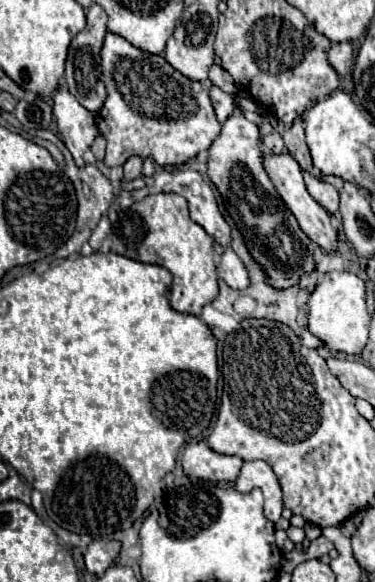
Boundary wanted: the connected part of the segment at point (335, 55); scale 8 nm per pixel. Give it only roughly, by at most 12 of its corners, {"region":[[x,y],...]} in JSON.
{"region":[[331,43],[329,63],[337,75],[355,63],[351,43]]}

